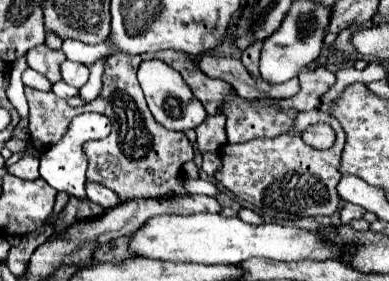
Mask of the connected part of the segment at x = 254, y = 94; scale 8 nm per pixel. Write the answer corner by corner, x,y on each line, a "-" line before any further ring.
202,54
202,56
192,56
196,60
198,68
210,76
210,78
220,78
226,80
234,86
234,90
248,100
262,100
262,98
274,98
274,100
284,100
288,96
294,96
300,88
298,78
292,78
284,84
268,84
266,80
252,80
248,70
242,66
240,60
236,58
220,58
212,54

